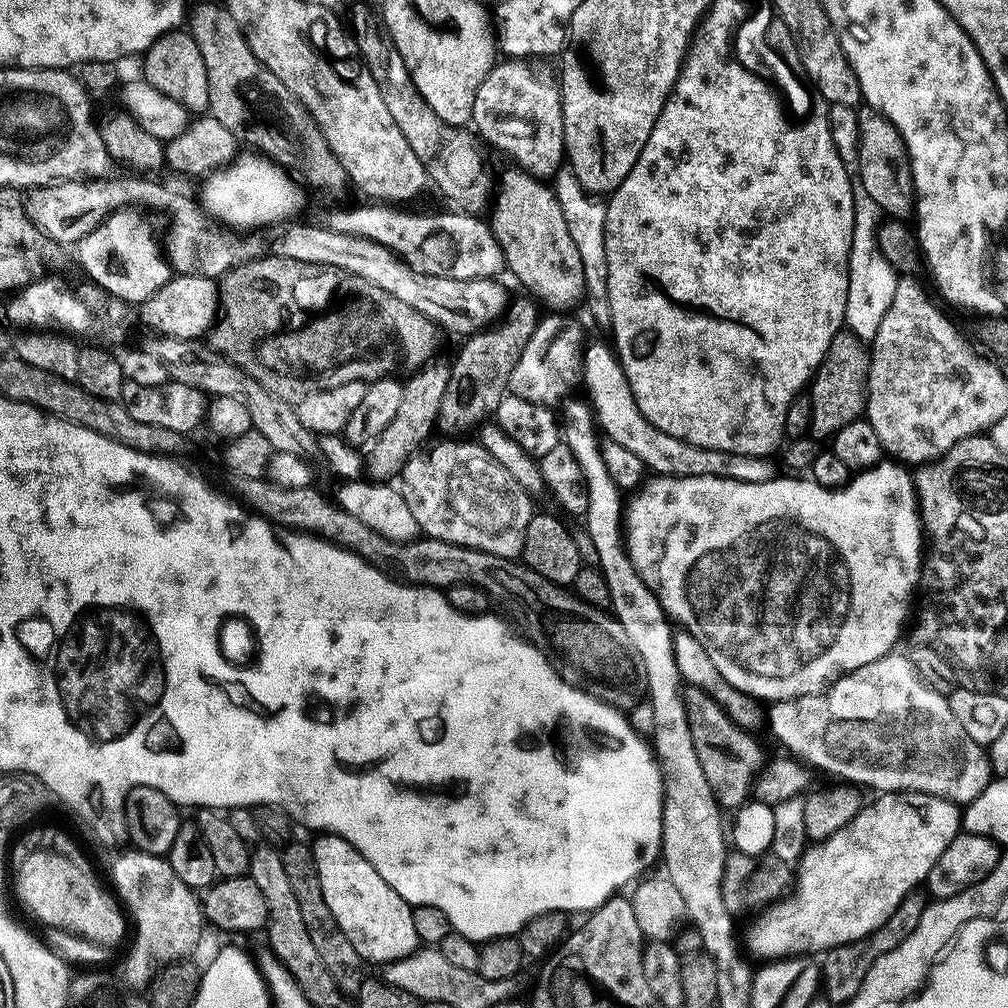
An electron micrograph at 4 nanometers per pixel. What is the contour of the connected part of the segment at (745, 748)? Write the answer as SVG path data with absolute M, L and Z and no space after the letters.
M691 686L685 687L682 695L690 738L694 742L698 762L702 762L702 774L706 774L706 782L710 782L710 790L716 796L716 803L724 810L739 809L753 791L756 773L764 763L766 753L760 749L759 742L751 737L753 735L739 727L713 696L708 696L701 688Z

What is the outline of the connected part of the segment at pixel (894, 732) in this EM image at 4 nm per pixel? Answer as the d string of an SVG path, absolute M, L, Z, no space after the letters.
M896 655L883 656L858 670L847 672L827 690L818 692L814 696L799 696L796 700L782 700L773 703L771 705L772 732L786 747L790 748L788 750L791 753L804 760L809 758L816 767L821 768L824 772L829 772L832 778L839 778L841 781L863 786L865 789L877 788L875 791L880 794L885 792L925 792L931 796L941 796L942 799L950 800L957 806L967 806L979 798L984 792L984 788L993 779L994 773L989 753L986 751L985 745L979 744L974 738L970 738L970 734L966 734L966 730L962 730L958 718L954 718L954 714L950 710L948 698L924 685L922 678L914 670L911 659L907 655Z

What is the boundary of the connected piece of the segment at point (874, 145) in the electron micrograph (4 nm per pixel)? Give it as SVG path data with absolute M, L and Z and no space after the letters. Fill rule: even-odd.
M864 106L859 109L858 128L860 130L860 159L858 161L858 175L862 178L862 186L866 186L866 194L878 202L881 213L893 221L907 221L913 215L916 206L916 188L912 185L912 167L908 157L908 148L904 145L902 134L880 112Z

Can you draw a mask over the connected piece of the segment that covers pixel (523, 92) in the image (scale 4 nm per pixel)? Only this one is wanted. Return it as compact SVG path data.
M516 58L509 59L504 63L508 64L500 62L493 66L485 74L484 81L478 86L474 94L471 127L474 129L475 135L485 145L488 143L490 147L505 152L513 160L511 163L517 169L527 172L539 181L547 181L561 171L566 160L564 154L564 111L560 105L559 91L553 83L550 85L544 80L539 80L524 65L527 63Z

